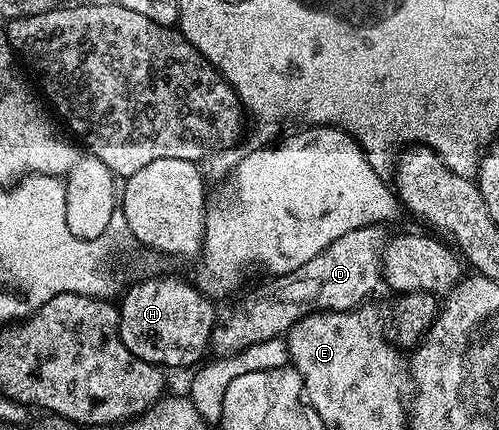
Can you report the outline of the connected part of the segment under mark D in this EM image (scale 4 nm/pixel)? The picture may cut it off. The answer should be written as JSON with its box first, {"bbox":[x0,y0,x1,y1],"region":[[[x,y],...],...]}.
{"bbox":[210,224,389,358],"region":[[[383,224],[373,226],[362,226],[353,232],[345,232],[345,236],[337,236],[329,248],[325,248],[309,264],[301,264],[291,274],[281,274],[270,279],[264,290],[239,302],[227,315],[220,317],[215,324],[215,330],[211,334],[210,349],[220,358],[232,357],[241,353],[253,344],[267,341],[270,338],[282,338],[287,331],[297,324],[300,318],[307,314],[314,314],[317,310],[353,310],[357,306],[364,305],[367,298],[383,282],[383,248],[389,241],[388,227]]]}

